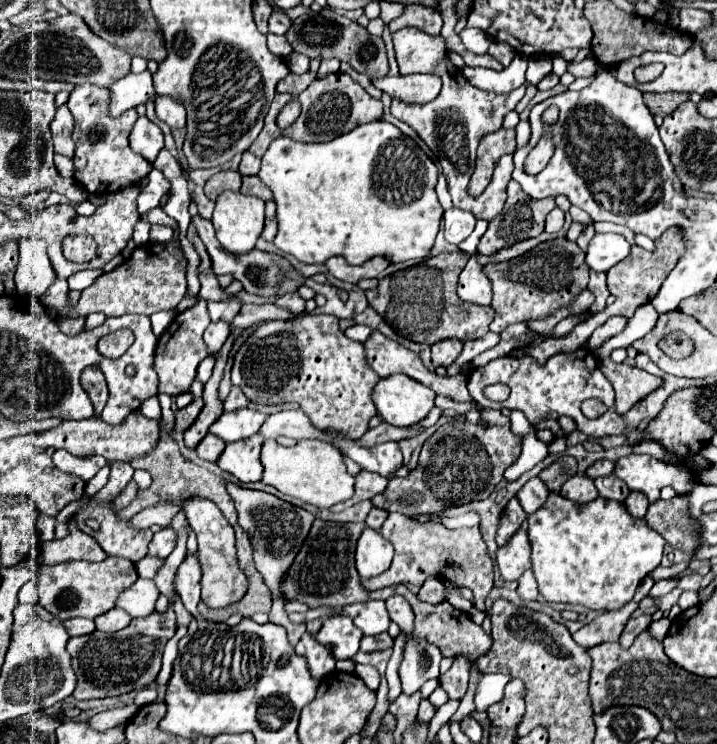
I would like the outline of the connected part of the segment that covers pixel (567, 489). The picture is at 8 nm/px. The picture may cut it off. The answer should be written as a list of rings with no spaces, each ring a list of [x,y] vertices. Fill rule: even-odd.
[[[572,476],[568,482],[564,482],[560,496],[574,500],[578,504],[586,504],[592,502],[594,498],[598,498],[598,490],[594,486],[594,480],[590,480],[588,476]]]

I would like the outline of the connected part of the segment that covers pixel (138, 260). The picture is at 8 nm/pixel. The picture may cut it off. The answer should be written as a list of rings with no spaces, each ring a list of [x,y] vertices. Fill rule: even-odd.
[[[178,242],[146,244],[134,250],[134,256],[120,264],[116,270],[102,274],[96,282],[82,290],[76,308],[70,316],[88,316],[92,312],[104,312],[106,316],[124,314],[154,314],[160,310],[172,310],[186,294],[186,258]]]

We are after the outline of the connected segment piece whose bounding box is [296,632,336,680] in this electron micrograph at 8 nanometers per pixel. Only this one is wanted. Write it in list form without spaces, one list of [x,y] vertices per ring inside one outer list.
[[[308,632],[302,634],[300,642],[296,644],[296,652],[308,660],[310,674],[316,680],[322,680],[324,676],[328,676],[328,674],[334,672],[334,662],[336,660],[334,660],[332,652],[326,646],[318,644],[312,634],[308,634]]]

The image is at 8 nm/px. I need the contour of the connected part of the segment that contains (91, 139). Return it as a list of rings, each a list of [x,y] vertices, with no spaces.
[[[94,84],[76,86],[70,94],[68,108],[74,118],[74,142],[76,142],[74,176],[90,194],[110,194],[120,188],[138,184],[144,176],[148,176],[152,164],[146,162],[142,156],[138,156],[128,144],[128,134],[138,118],[136,110],[124,112],[120,118],[110,118],[108,90]]]

